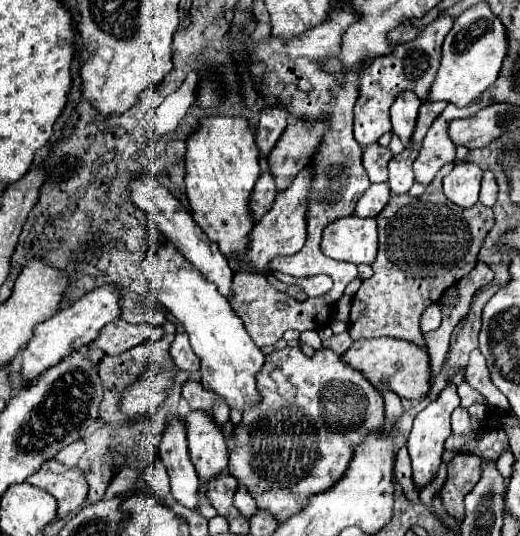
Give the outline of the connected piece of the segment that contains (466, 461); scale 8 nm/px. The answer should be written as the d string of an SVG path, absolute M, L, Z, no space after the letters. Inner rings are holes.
M455 454L449 462L449 476L439 492L443 508L449 516L461 520L465 517L464 498L467 492L475 486L481 474L479 458L471 454Z

